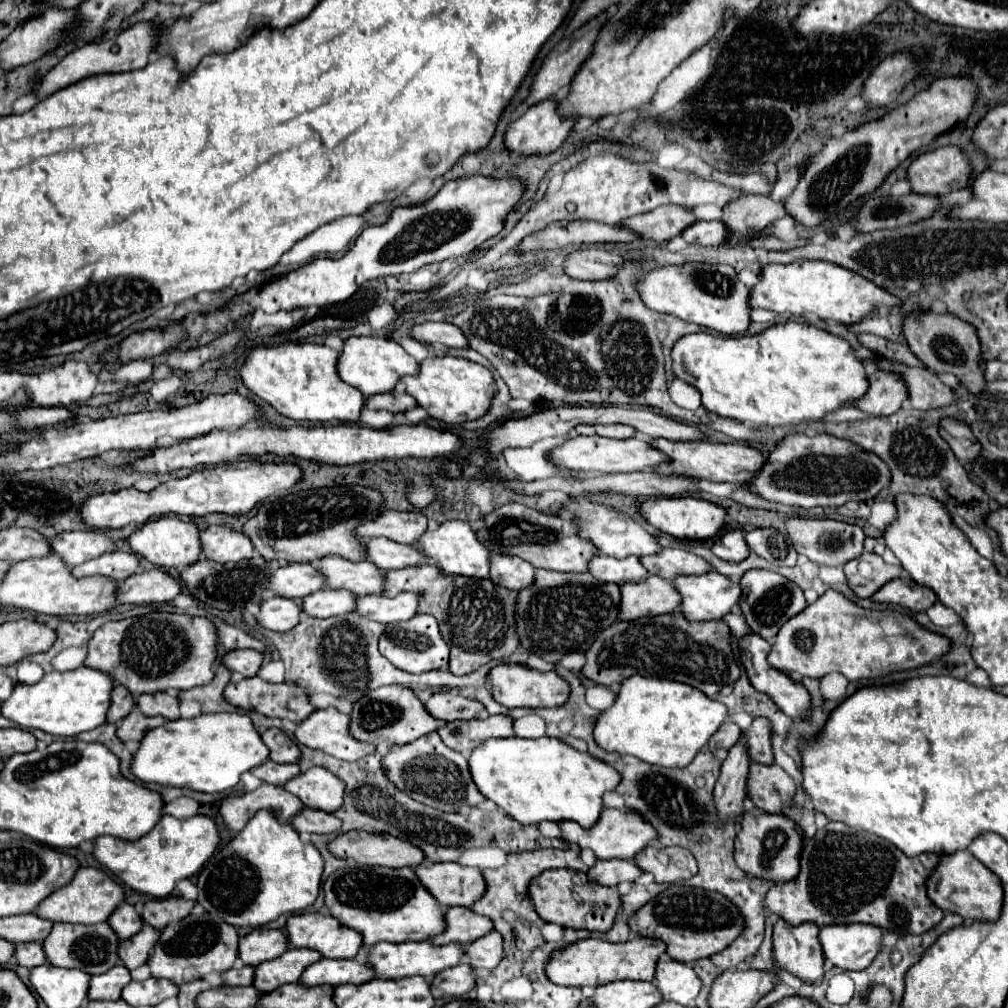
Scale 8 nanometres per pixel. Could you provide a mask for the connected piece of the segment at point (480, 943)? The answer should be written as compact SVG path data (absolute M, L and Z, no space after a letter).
M489 931L481 939L463 947L473 969L495 969L503 957L503 939L497 931Z

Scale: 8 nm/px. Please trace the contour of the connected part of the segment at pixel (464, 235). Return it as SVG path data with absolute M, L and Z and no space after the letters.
M469 175L447 181L433 199L413 207L395 207L391 217L383 225L363 229L355 245L343 257L315 259L309 265L291 271L287 277L279 277L261 289L251 289L243 295L237 295L221 311L209 315L189 315L181 323L169 325L167 331L133 333L121 343L121 349L117 353L105 353L103 361L131 361L155 357L171 347L177 347L177 343L185 339L195 339L207 331L219 333L219 329L223 329L227 321L235 323L247 313L253 313L257 307L261 307L265 313L275 313L281 309L291 311L295 307L309 305L325 307L347 301L357 291L357 287L369 279L411 273L429 263L469 255L483 241L501 233L509 211L515 209L525 187L527 185L523 179L513 183L509 179L493 179L483 175Z

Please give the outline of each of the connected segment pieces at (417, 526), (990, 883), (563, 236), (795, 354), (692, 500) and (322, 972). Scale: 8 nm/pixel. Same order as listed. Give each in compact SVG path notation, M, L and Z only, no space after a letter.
M383 511L375 515L377 519L367 519L363 527L355 529L355 537L365 541L371 537L385 537L395 543L415 545L419 535L427 531L427 519L421 513L403 511Z
M969 851L943 855L939 867L931 873L931 879L927 881L927 893L937 907L957 913L967 921L995 921L999 919L1003 907L1003 889L999 877L989 871L981 861L977 861Z
M557 221L545 227L543 231L527 237L519 247L521 251L529 249L557 249L583 243L629 243L637 241L635 231L627 231L619 225L595 223L595 221Z
M777 323L759 335L715 337L711 333L691 333L675 341L671 349L673 375L687 381L701 393L703 407L719 417L733 417L753 425L799 425L803 421L823 421L829 411L859 399L867 391L865 367L851 355L851 345L823 329L805 323Z
M671 497L657 499L655 503L645 501L641 505L641 513L655 529L677 537L677 539L711 539L719 535L725 527L725 509L721 505L697 499L697 497Z
M319 959L317 963L309 965L299 983L315 987L315 985L359 985L359 983L367 983L369 979L373 979L375 973L371 971L371 967L367 967L365 963L359 963L355 959Z

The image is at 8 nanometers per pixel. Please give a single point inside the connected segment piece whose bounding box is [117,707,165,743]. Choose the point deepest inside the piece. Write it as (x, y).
(132, 728)

